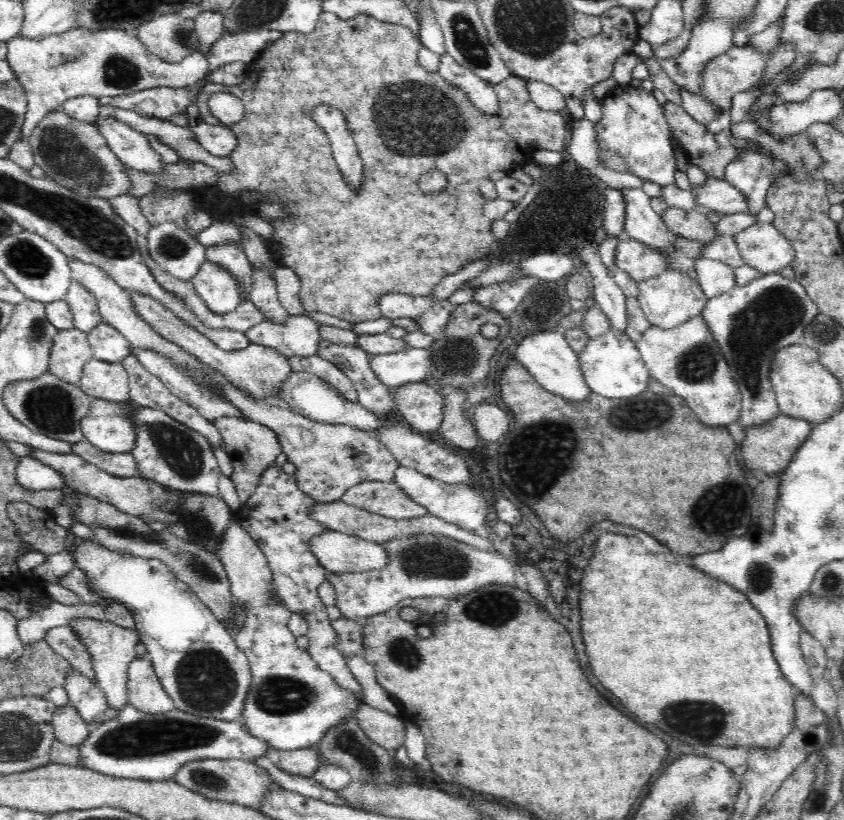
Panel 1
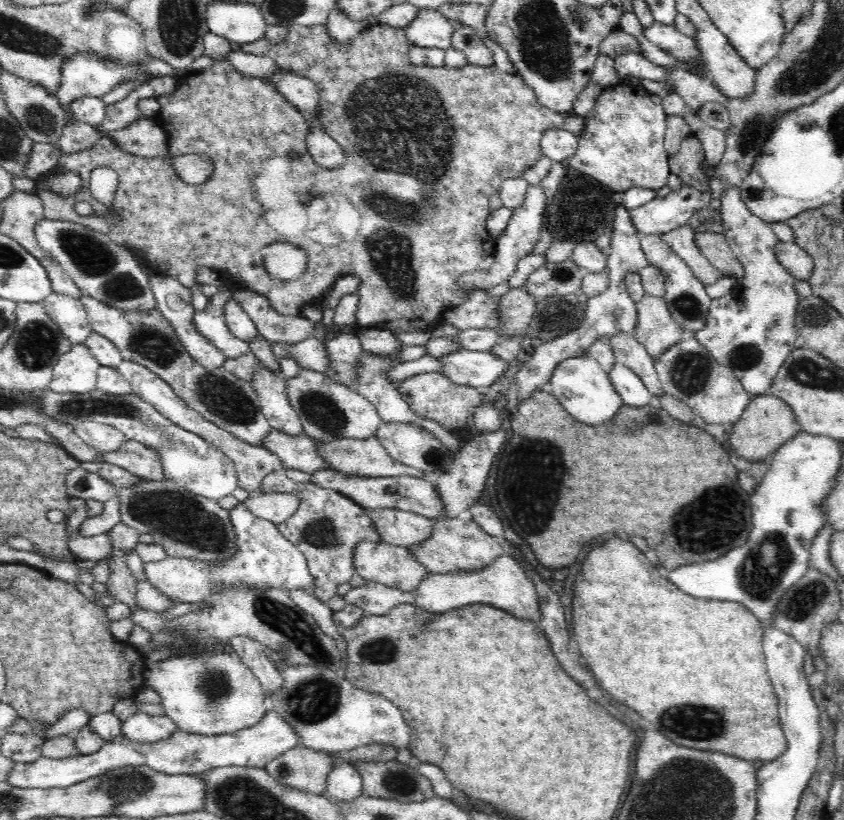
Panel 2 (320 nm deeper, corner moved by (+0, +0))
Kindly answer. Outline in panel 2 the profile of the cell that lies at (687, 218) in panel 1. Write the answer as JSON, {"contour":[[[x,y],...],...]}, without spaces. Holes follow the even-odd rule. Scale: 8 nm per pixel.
{"contour":[[[710,231],[696,232],[694,238],[700,253],[708,259],[720,274],[732,278],[740,284],[745,276],[744,267],[732,252],[732,247],[729,245],[725,234]]]}

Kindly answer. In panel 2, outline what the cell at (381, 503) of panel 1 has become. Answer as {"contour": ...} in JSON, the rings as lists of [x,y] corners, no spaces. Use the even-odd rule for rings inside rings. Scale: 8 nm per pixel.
{"contour":[[[396,508],[364,509],[382,543],[410,549],[422,545],[432,536],[435,519]]]}

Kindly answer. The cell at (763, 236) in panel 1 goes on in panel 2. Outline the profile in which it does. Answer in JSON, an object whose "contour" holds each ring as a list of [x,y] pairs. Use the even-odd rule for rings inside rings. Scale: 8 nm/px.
{"contour":[[[782,242],[776,246],[776,257],[781,266],[797,280],[808,281],[813,274],[812,257],[795,242]]]}

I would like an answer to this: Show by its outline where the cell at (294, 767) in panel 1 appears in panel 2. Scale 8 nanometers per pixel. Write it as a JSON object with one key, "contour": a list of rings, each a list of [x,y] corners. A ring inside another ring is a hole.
{"contour":[[[304,746],[284,752],[265,766],[268,775],[278,783],[317,795],[327,790],[328,774],[333,768],[328,753]]]}

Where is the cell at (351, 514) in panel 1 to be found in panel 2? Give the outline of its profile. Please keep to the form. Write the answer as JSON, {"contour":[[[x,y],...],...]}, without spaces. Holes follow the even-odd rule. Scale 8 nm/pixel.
{"contour":[[[461,516],[444,520],[436,519],[429,540],[418,547],[410,548],[410,551],[429,571],[446,574],[446,572],[456,572],[456,570],[460,572],[482,570],[490,566],[492,562],[496,562],[496,558],[500,558],[505,553],[502,545],[496,537],[486,534],[469,517]]]}

